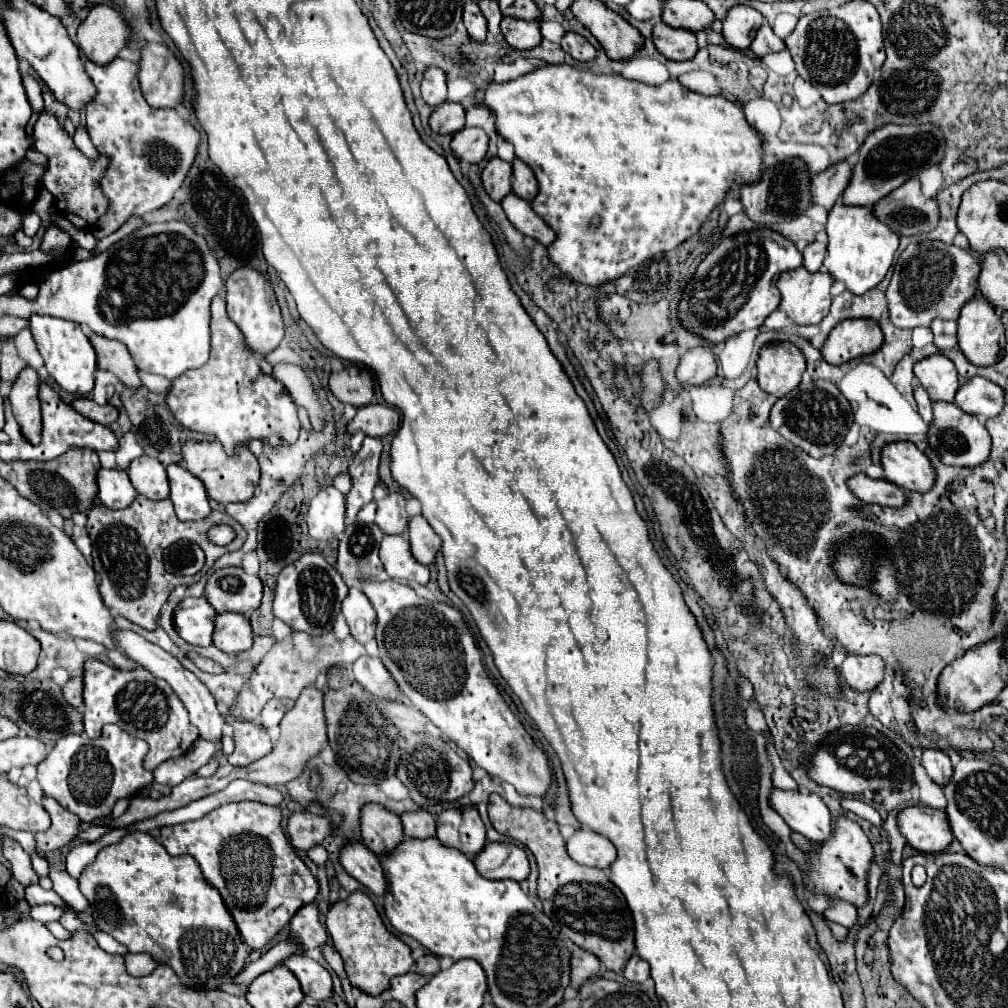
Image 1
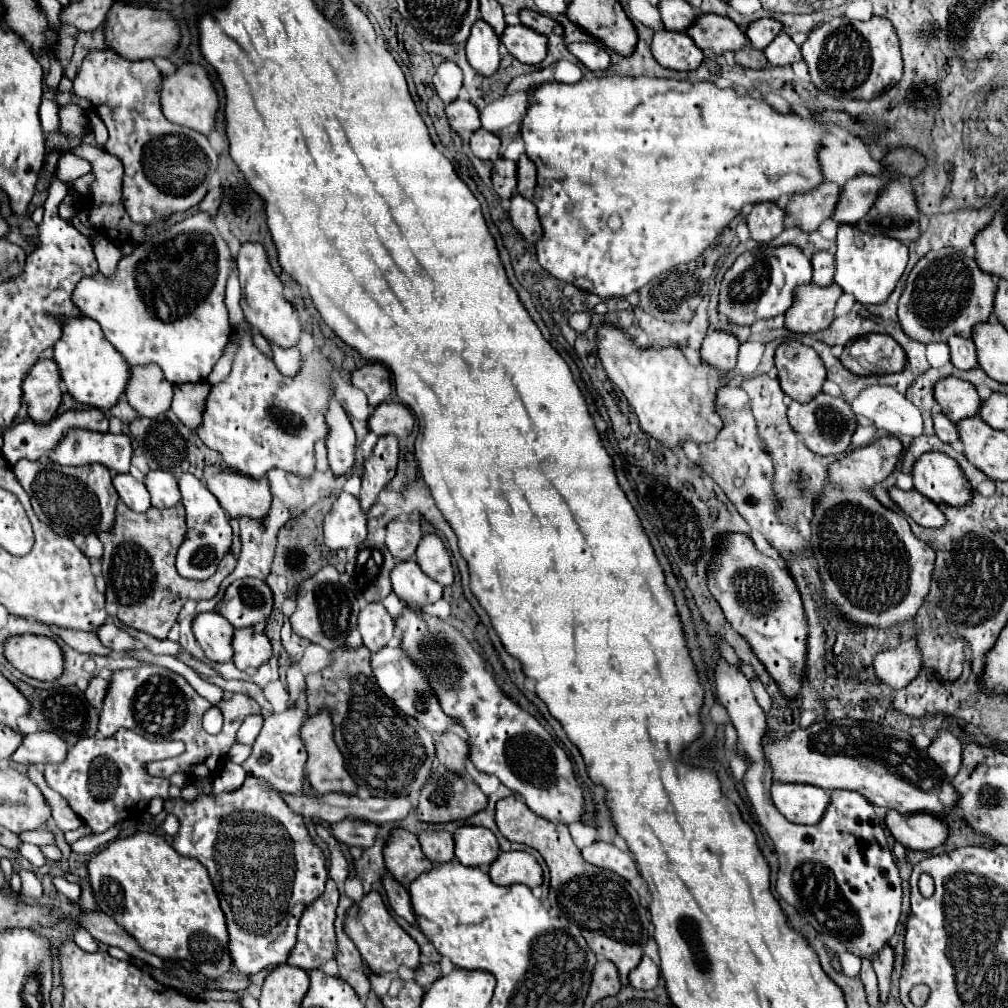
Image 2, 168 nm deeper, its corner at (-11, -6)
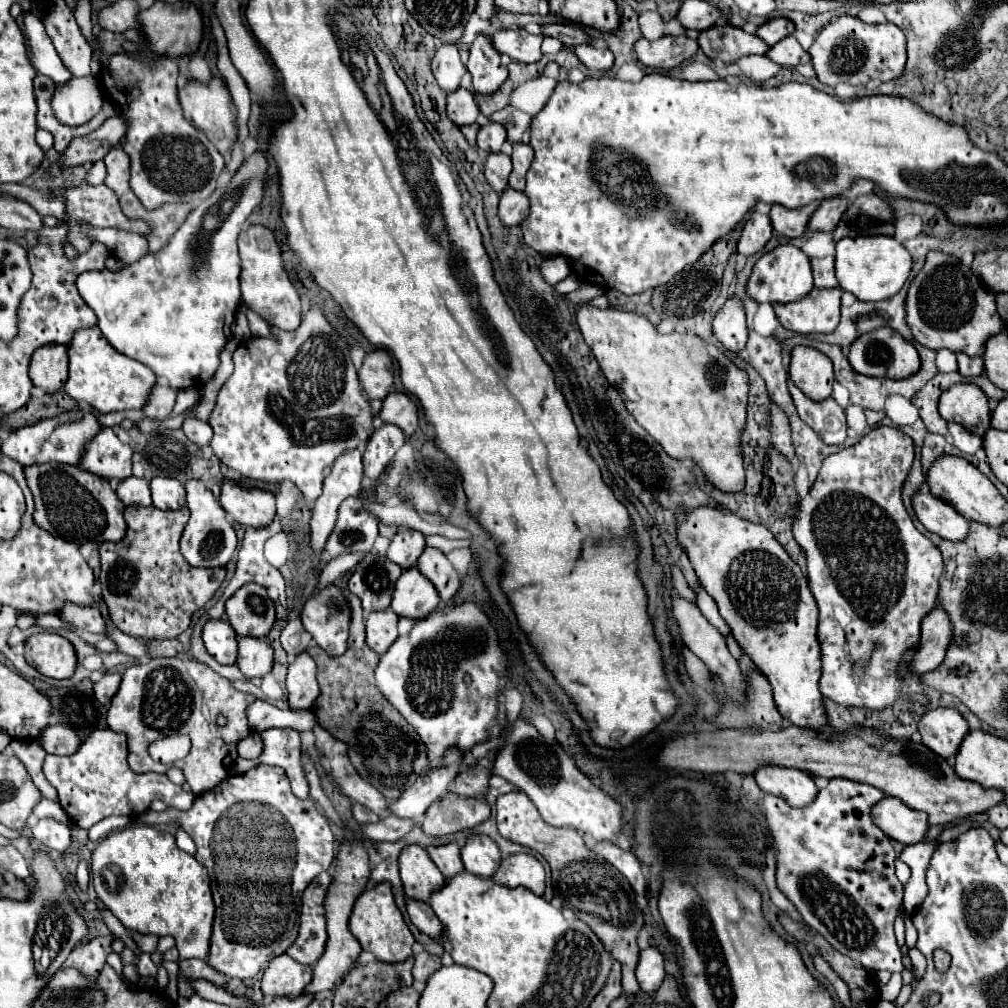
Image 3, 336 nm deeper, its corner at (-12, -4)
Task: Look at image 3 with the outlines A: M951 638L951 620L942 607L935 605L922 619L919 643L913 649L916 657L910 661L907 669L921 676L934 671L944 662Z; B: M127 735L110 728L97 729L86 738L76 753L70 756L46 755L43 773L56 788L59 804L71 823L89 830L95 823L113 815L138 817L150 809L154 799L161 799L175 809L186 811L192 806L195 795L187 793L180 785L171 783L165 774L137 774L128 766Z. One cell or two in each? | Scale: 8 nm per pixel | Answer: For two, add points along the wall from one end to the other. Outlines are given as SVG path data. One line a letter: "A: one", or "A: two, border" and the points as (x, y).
A: one
B: one

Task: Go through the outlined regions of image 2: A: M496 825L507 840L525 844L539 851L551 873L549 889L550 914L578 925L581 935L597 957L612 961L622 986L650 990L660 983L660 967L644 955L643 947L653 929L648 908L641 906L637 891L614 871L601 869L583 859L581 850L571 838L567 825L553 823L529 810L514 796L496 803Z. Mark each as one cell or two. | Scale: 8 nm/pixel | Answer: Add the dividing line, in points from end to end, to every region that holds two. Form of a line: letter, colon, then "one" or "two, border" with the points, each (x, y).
A: two, border (643, 954), (639, 962), (628, 973), (627, 981), (630, 984)

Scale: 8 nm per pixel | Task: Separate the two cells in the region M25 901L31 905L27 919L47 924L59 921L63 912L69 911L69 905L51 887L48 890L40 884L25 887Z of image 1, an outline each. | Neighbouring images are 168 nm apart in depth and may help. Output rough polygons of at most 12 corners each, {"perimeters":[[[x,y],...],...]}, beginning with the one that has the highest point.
{"perimeters":[[[25,887],[25,901],[31,907],[51,904],[69,911],[52,887]],[[35,905],[27,919],[47,924],[59,921],[62,909],[56,905]]]}

